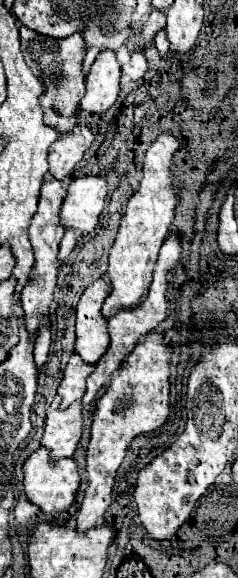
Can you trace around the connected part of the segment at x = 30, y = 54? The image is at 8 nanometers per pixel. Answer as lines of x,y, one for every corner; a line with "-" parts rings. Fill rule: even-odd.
23,25
19,29
21,29
21,51
25,57
25,63
39,77
39,81
43,81
43,95
39,101
43,107
45,125
53,127
61,135
73,133
79,125
79,119
77,119
79,101
85,95
83,59
87,49
85,49
83,33
73,33
65,39
53,39
37,31
31,31
29,27
23,27
-
49,81
63,81
63,85
49,85

